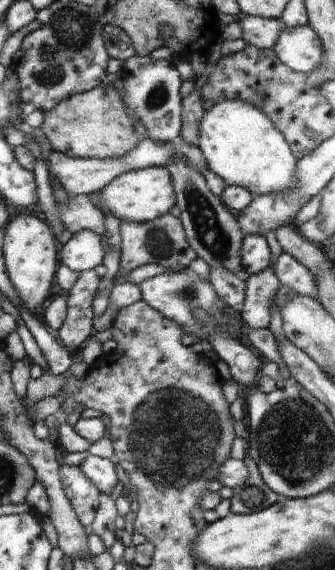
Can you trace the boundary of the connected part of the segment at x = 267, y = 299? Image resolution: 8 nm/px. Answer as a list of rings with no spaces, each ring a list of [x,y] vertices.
[[[271,270],[250,276],[243,288],[245,303],[238,312],[246,325],[254,329],[269,328],[271,298],[280,287]]]

